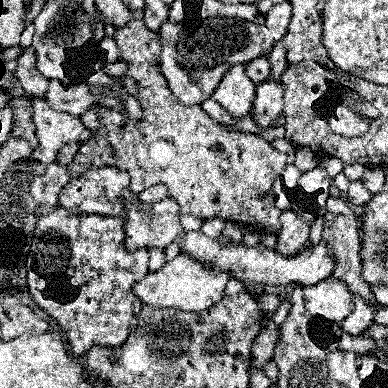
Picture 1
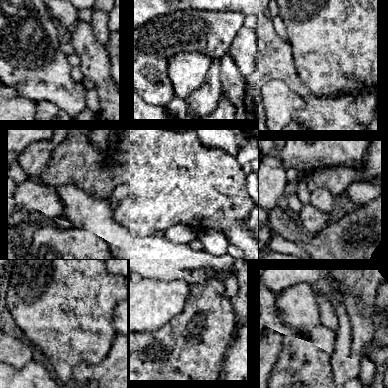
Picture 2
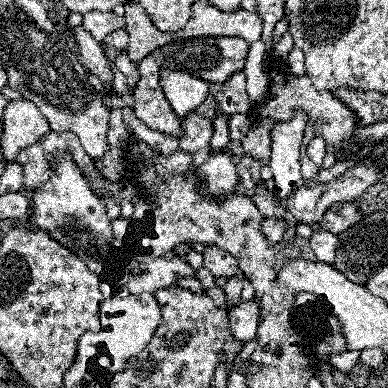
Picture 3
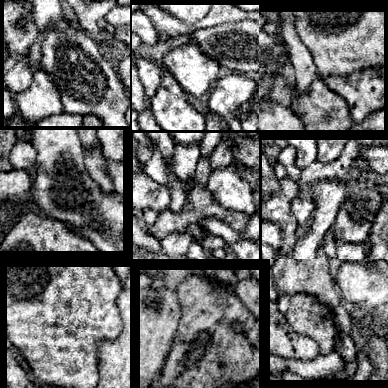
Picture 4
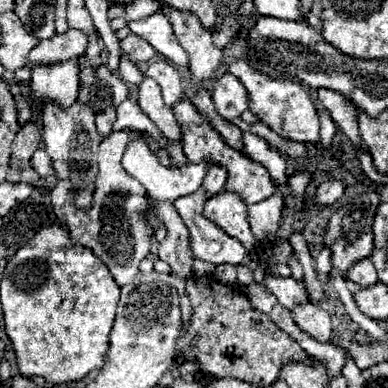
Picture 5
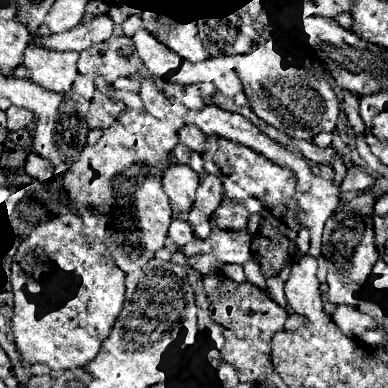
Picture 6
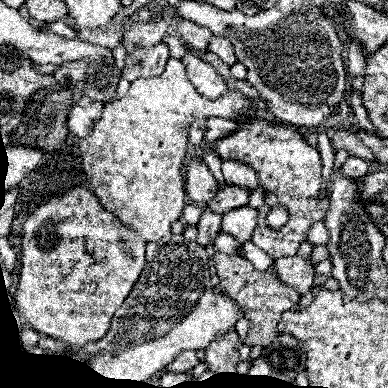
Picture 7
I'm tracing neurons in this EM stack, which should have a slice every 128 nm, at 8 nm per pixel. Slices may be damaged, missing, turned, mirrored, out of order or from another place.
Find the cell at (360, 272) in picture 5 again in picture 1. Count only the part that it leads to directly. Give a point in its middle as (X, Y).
(357, 195)

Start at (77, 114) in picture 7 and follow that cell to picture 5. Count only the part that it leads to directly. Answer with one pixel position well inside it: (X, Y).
(42, 163)

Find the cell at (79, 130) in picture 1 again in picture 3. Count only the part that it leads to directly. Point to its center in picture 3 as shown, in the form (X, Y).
(23, 125)

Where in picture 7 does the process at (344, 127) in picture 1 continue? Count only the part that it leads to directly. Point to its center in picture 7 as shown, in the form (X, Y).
(294, 60)

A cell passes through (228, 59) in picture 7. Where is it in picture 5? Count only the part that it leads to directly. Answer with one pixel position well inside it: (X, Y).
(231, 100)

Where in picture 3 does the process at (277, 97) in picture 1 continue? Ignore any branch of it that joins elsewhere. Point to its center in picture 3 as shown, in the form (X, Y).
(218, 175)

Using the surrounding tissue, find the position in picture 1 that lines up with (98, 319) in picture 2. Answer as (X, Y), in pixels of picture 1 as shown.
(115, 301)

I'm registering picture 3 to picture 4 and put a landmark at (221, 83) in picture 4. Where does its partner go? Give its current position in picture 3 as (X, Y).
(207, 92)

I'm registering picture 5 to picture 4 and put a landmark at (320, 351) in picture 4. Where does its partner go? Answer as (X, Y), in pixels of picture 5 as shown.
(313, 371)

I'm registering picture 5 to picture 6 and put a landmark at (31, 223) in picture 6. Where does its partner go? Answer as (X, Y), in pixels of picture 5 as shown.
(21, 234)

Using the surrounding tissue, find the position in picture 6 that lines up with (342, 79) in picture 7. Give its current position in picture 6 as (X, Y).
(331, 106)

